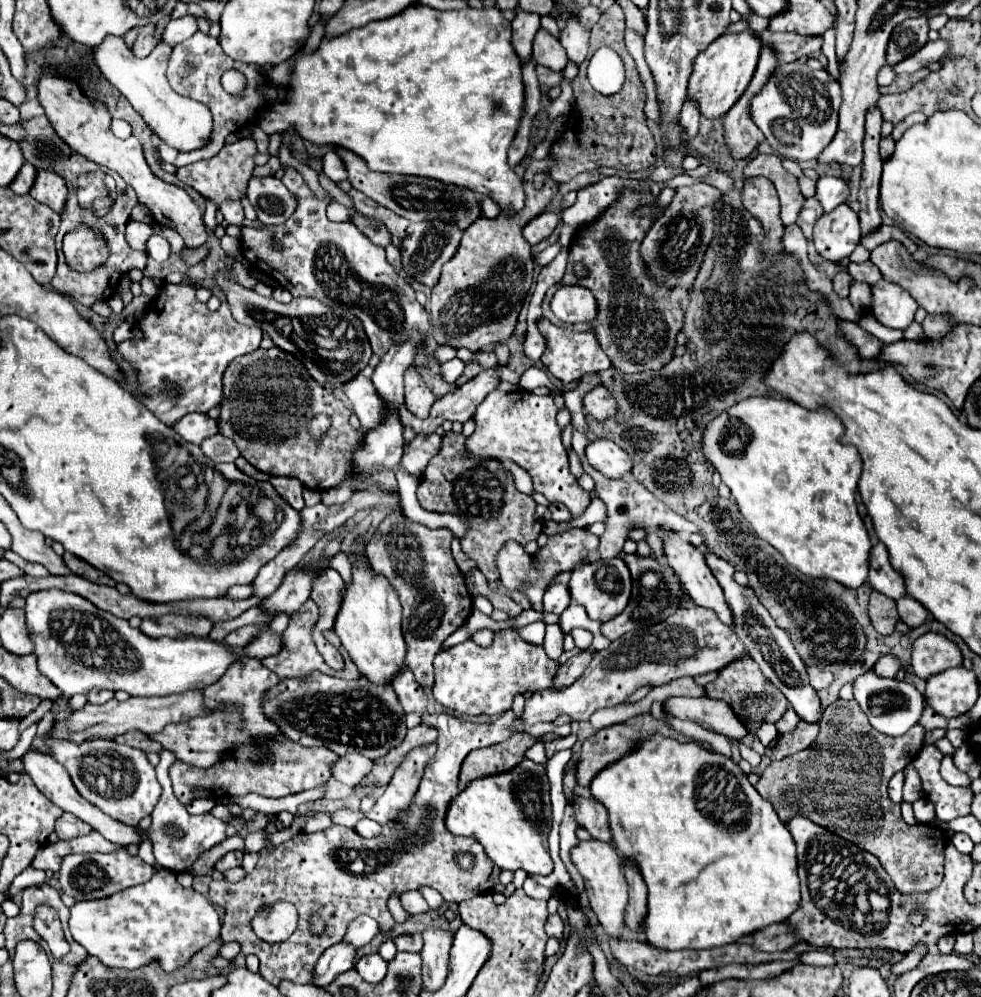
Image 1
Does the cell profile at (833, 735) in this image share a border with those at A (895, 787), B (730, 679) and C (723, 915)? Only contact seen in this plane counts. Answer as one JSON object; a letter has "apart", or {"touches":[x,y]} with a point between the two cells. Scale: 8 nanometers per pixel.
{"A":{"touches":[887,787]},"B":"apart","C":{"touches":[771,804]}}

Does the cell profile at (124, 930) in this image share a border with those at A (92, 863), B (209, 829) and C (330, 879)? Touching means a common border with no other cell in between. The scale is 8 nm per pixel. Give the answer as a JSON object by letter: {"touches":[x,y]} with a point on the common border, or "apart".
{"A":{"touches":[119,891]},"B":{"touches":[170,870]},"C":{"touches":[219,929]}}

